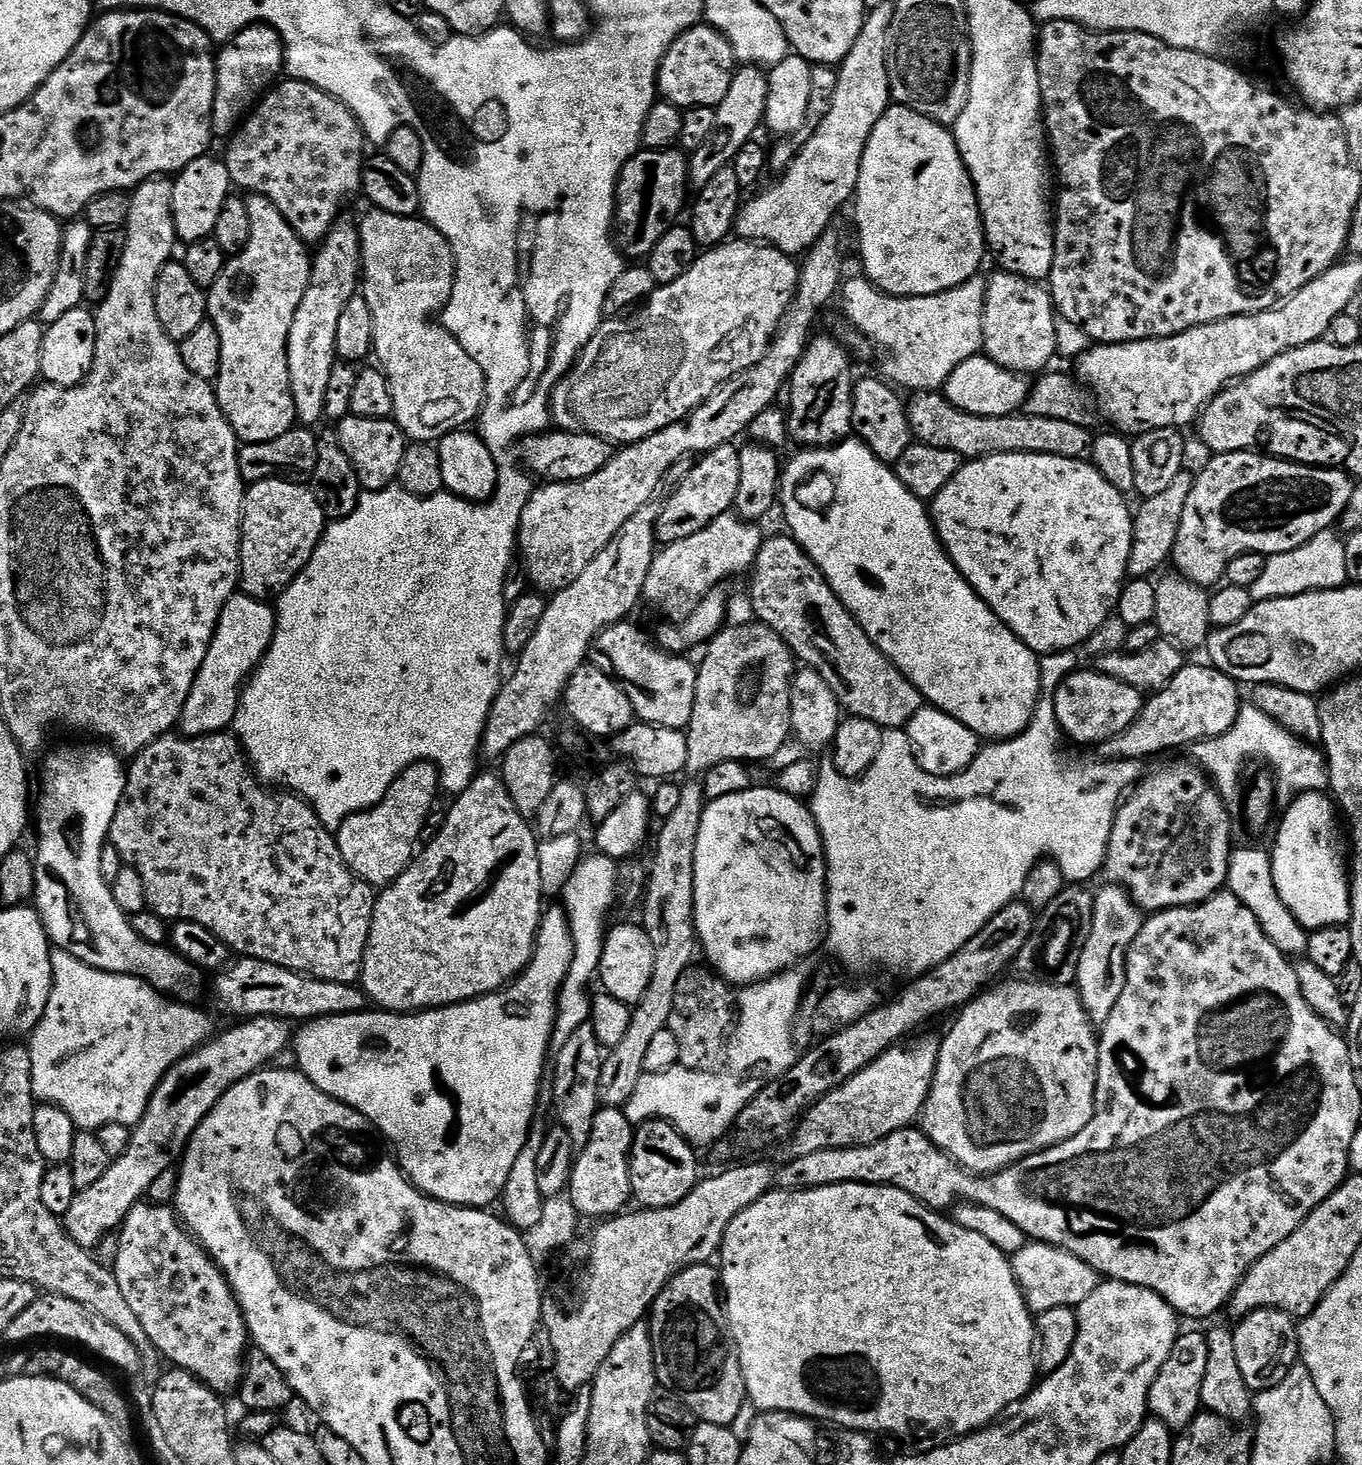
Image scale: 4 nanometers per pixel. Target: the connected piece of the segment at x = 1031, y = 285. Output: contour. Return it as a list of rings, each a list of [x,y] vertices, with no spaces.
[[[996,270],[986,280],[982,318],[983,355],[988,356],[998,366],[1011,372],[1019,372],[1025,378],[1043,373],[1051,365],[1048,363],[1058,356],[1057,319],[1052,293],[1043,283],[1028,280],[1027,277],[1013,272]]]

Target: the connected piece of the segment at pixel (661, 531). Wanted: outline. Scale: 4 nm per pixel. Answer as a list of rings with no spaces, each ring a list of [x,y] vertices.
[[[735,443],[723,444],[703,453],[673,487],[676,489],[669,494],[668,501],[663,501],[656,523],[657,541],[661,545],[682,542],[682,538],[691,538],[698,534],[698,530],[706,530],[714,518],[733,511],[740,472],[740,448]]]

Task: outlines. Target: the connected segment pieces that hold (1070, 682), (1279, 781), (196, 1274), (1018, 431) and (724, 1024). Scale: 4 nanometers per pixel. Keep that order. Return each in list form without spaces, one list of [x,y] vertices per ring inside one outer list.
[[[1077,670],[1056,691],[1056,713],[1060,731],[1069,741],[1099,746],[1125,732],[1144,709],[1145,697],[1134,686],[1103,676],[1095,670]]]
[[[1251,706],[1241,707],[1239,718],[1234,726],[1230,726],[1230,730],[1226,730],[1226,734],[1213,740],[1199,741],[1194,751],[1195,763],[1212,777],[1220,797],[1229,806],[1241,803],[1240,779],[1244,776],[1244,767],[1251,760],[1264,759],[1272,767],[1270,772],[1281,797],[1295,798],[1301,792],[1319,792],[1329,787],[1328,762],[1324,759],[1323,751],[1315,743],[1298,739],[1274,718],[1268,718],[1262,710]]]
[[[168,1211],[164,1220],[129,1218],[124,1221],[118,1232],[118,1254],[114,1261],[118,1287],[122,1289],[126,1303],[134,1309],[138,1322],[142,1322],[146,1338],[150,1338],[153,1348],[163,1359],[165,1356],[169,1360],[169,1365],[194,1374],[217,1394],[235,1393],[244,1379],[246,1353],[250,1348],[244,1312],[224,1271],[184,1227],[179,1215],[175,1211]]]
[[[936,390],[912,392],[909,397],[906,407],[913,437],[926,446],[938,446],[938,450],[954,450],[965,461],[981,460],[983,456],[1011,452],[1050,454],[1071,460],[1088,460],[1092,455],[1093,429],[1074,426],[1074,422],[1058,422],[1058,418],[1038,418],[1023,414],[966,414],[966,410],[958,410],[958,406],[954,406],[947,396]]]
[[[703,967],[682,970],[682,978],[678,978],[674,993],[674,1010],[667,1026],[674,1038],[678,1038],[679,1067],[691,1072],[713,1071],[725,1059],[728,1041],[738,1019],[738,996],[733,985],[711,967]]]

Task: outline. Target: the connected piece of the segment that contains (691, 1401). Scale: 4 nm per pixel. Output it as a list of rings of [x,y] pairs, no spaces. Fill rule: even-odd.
[[[707,1263],[682,1270],[658,1294],[646,1323],[652,1335],[659,1387],[679,1394],[697,1421],[731,1426],[748,1400],[748,1391],[718,1291],[717,1269]]]

